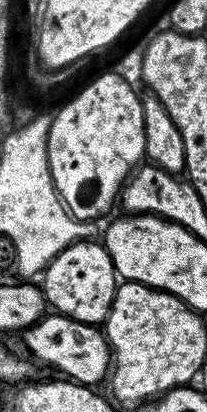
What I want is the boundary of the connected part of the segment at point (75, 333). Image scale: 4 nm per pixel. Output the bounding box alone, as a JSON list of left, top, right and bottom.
[20,314,112,386]

